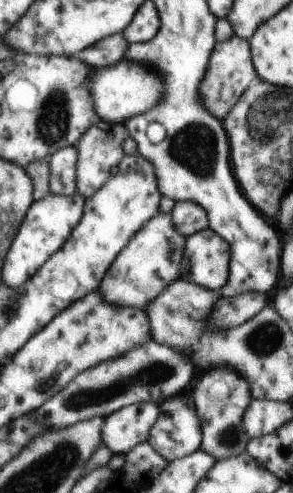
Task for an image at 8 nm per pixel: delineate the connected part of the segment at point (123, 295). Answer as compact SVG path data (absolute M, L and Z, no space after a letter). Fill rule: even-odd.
M158 212L147 221L122 248L107 269L98 291L110 305L126 305L134 309L146 309L158 293L162 293L174 280L179 278L183 267L186 238L173 225L170 214Z

